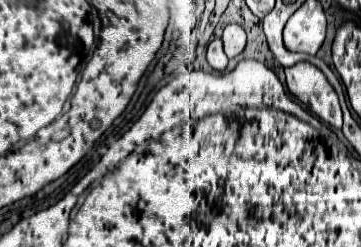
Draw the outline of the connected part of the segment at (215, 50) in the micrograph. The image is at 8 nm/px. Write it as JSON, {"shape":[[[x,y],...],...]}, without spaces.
{"shape":[[[215,38],[215,40],[209,44],[209,48],[207,48],[207,62],[209,62],[209,66],[211,66],[213,70],[217,70],[217,72],[223,72],[225,66],[227,66],[227,60],[229,60],[229,58],[227,58],[225,52],[223,52],[221,40]]]}

